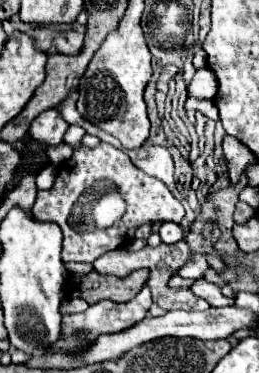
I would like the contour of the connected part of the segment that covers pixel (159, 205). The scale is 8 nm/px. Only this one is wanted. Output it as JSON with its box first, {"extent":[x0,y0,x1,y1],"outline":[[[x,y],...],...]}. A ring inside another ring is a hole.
{"extent":[32,143,184,263],"outline":[[[100,143],[94,149],[90,147],[76,149],[74,155],[58,167],[58,179],[54,187],[48,191],[38,191],[36,203],[32,207],[32,217],[36,221],[56,223],[62,229],[62,235],[64,235],[62,261],[88,261],[90,263],[90,261],[96,261],[106,251],[124,247],[130,239],[130,233],[134,237],[136,229],[148,221],[180,223],[184,219],[184,207],[162,181],[134,167],[124,151],[108,143]],[[116,187],[126,201],[126,213],[122,215],[120,221],[108,227],[102,219],[102,211],[98,217],[96,209],[104,197],[118,193]]]}

